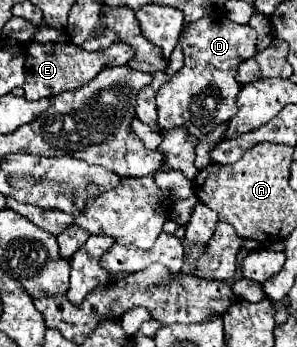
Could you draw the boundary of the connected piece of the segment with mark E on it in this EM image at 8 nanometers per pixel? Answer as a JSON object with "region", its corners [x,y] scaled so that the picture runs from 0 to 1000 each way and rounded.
{"region":[[[192,121],[192,127],[98,127],[91,133],[91,167],[84,167],[84,282],[91,288],[131,288],[131,282],[172,282],[219,259],[253,259],[306,236],[347,196],[367,190],[407,190],[428,184],[448,167],[448,138],[434,127],[374,127],[354,144],[333,150],[286,150],[279,138],[232,127],[232,121]]]}

